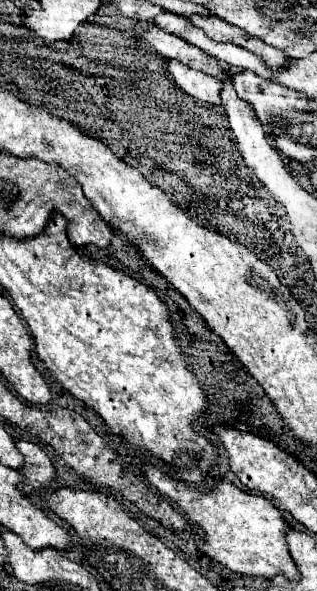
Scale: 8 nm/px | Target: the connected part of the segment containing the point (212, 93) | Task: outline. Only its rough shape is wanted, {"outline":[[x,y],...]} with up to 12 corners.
{"outline":[[169,60],[177,86],[189,96],[221,104],[221,80]]}

